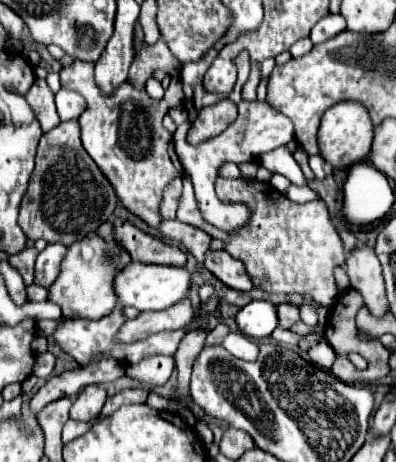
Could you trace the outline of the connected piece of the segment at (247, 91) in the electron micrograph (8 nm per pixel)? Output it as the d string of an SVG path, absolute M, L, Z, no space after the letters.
M252 62L250 76L242 89L242 99L252 101L257 98L257 87L260 83L260 63Z

